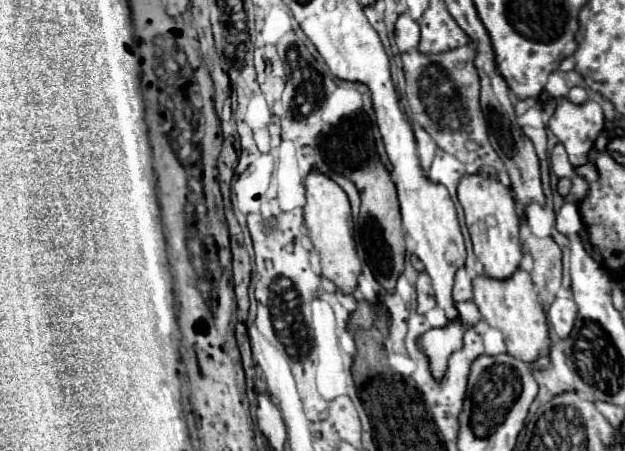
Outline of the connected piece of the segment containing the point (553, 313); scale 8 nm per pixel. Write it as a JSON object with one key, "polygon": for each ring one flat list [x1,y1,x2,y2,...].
{"polygon":[[555,298,555,302,549,308,549,322,559,338,567,338,573,322,575,322,577,306,571,298]]}

